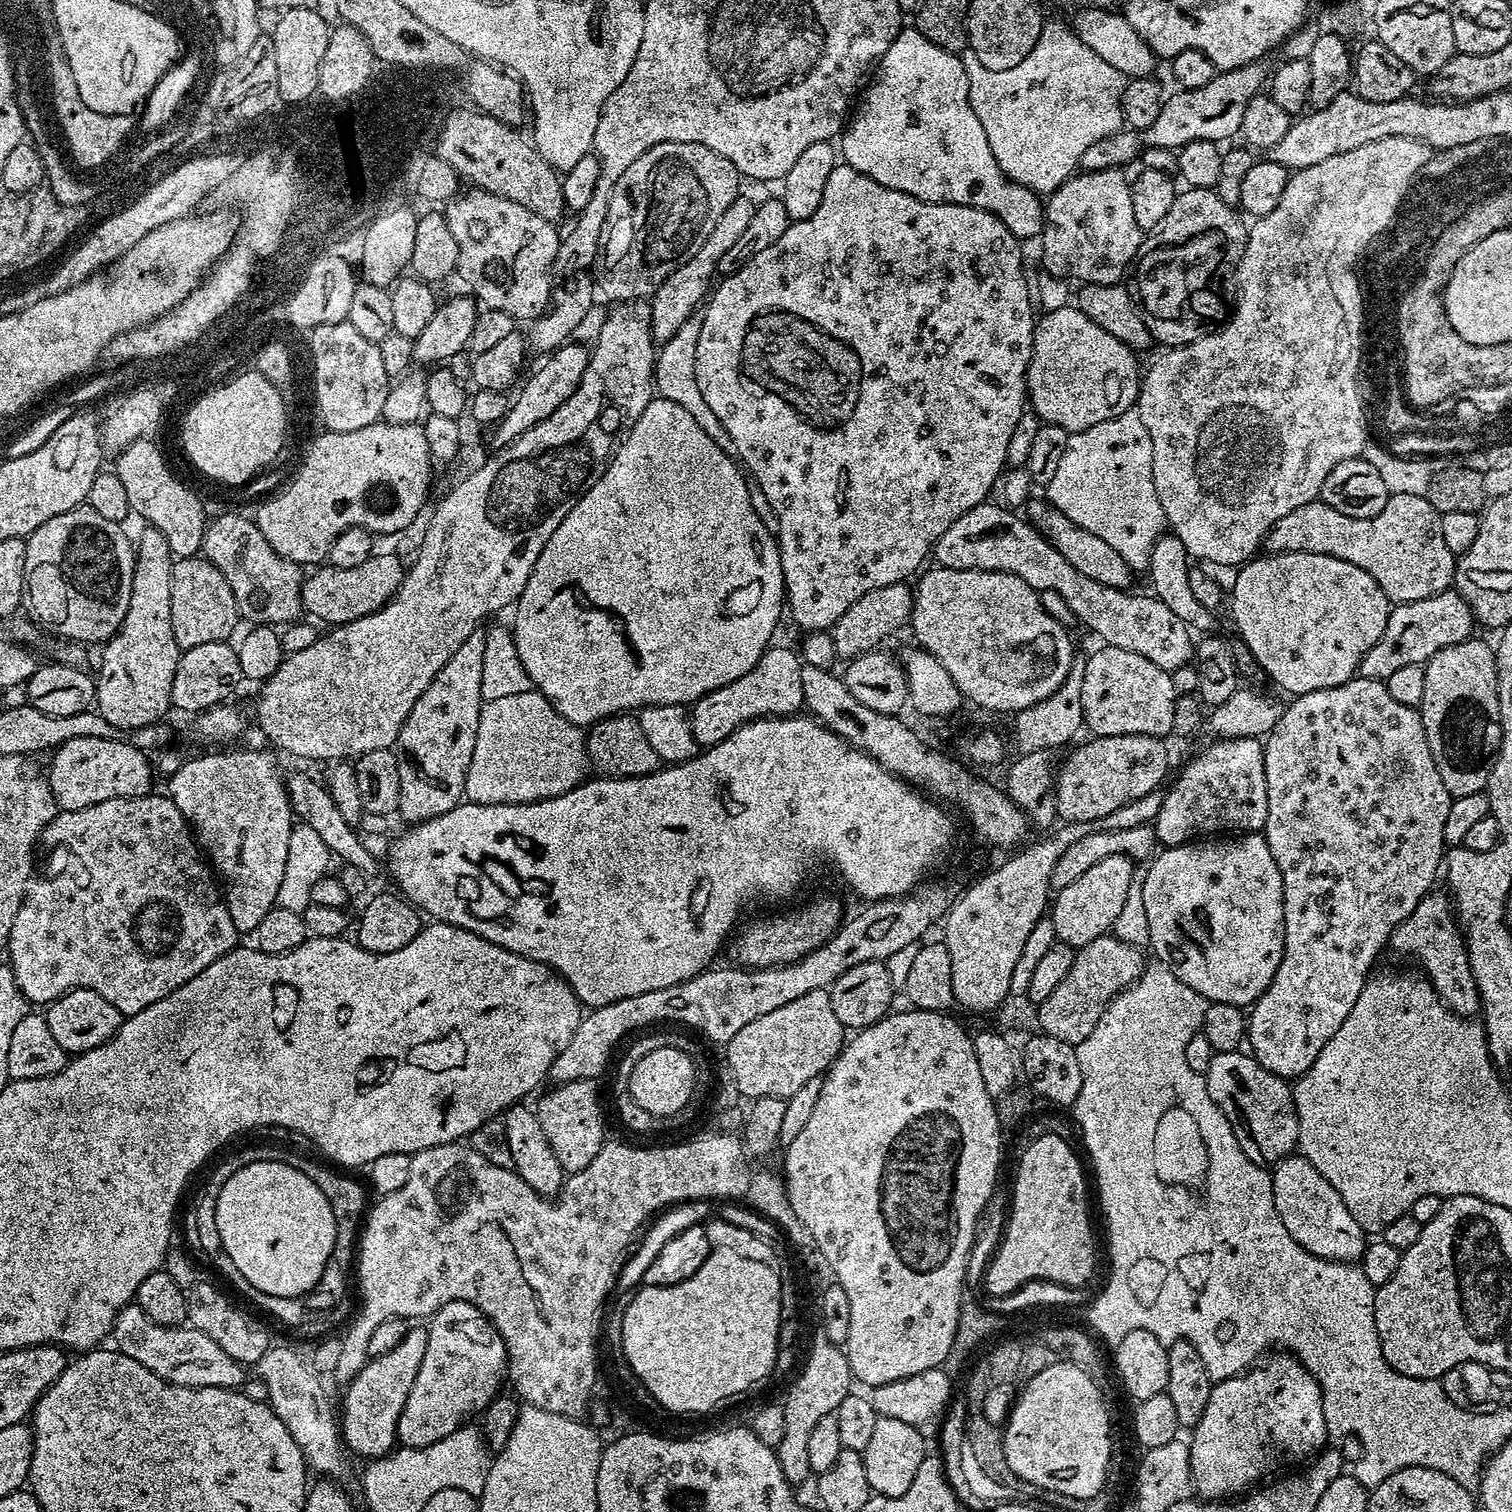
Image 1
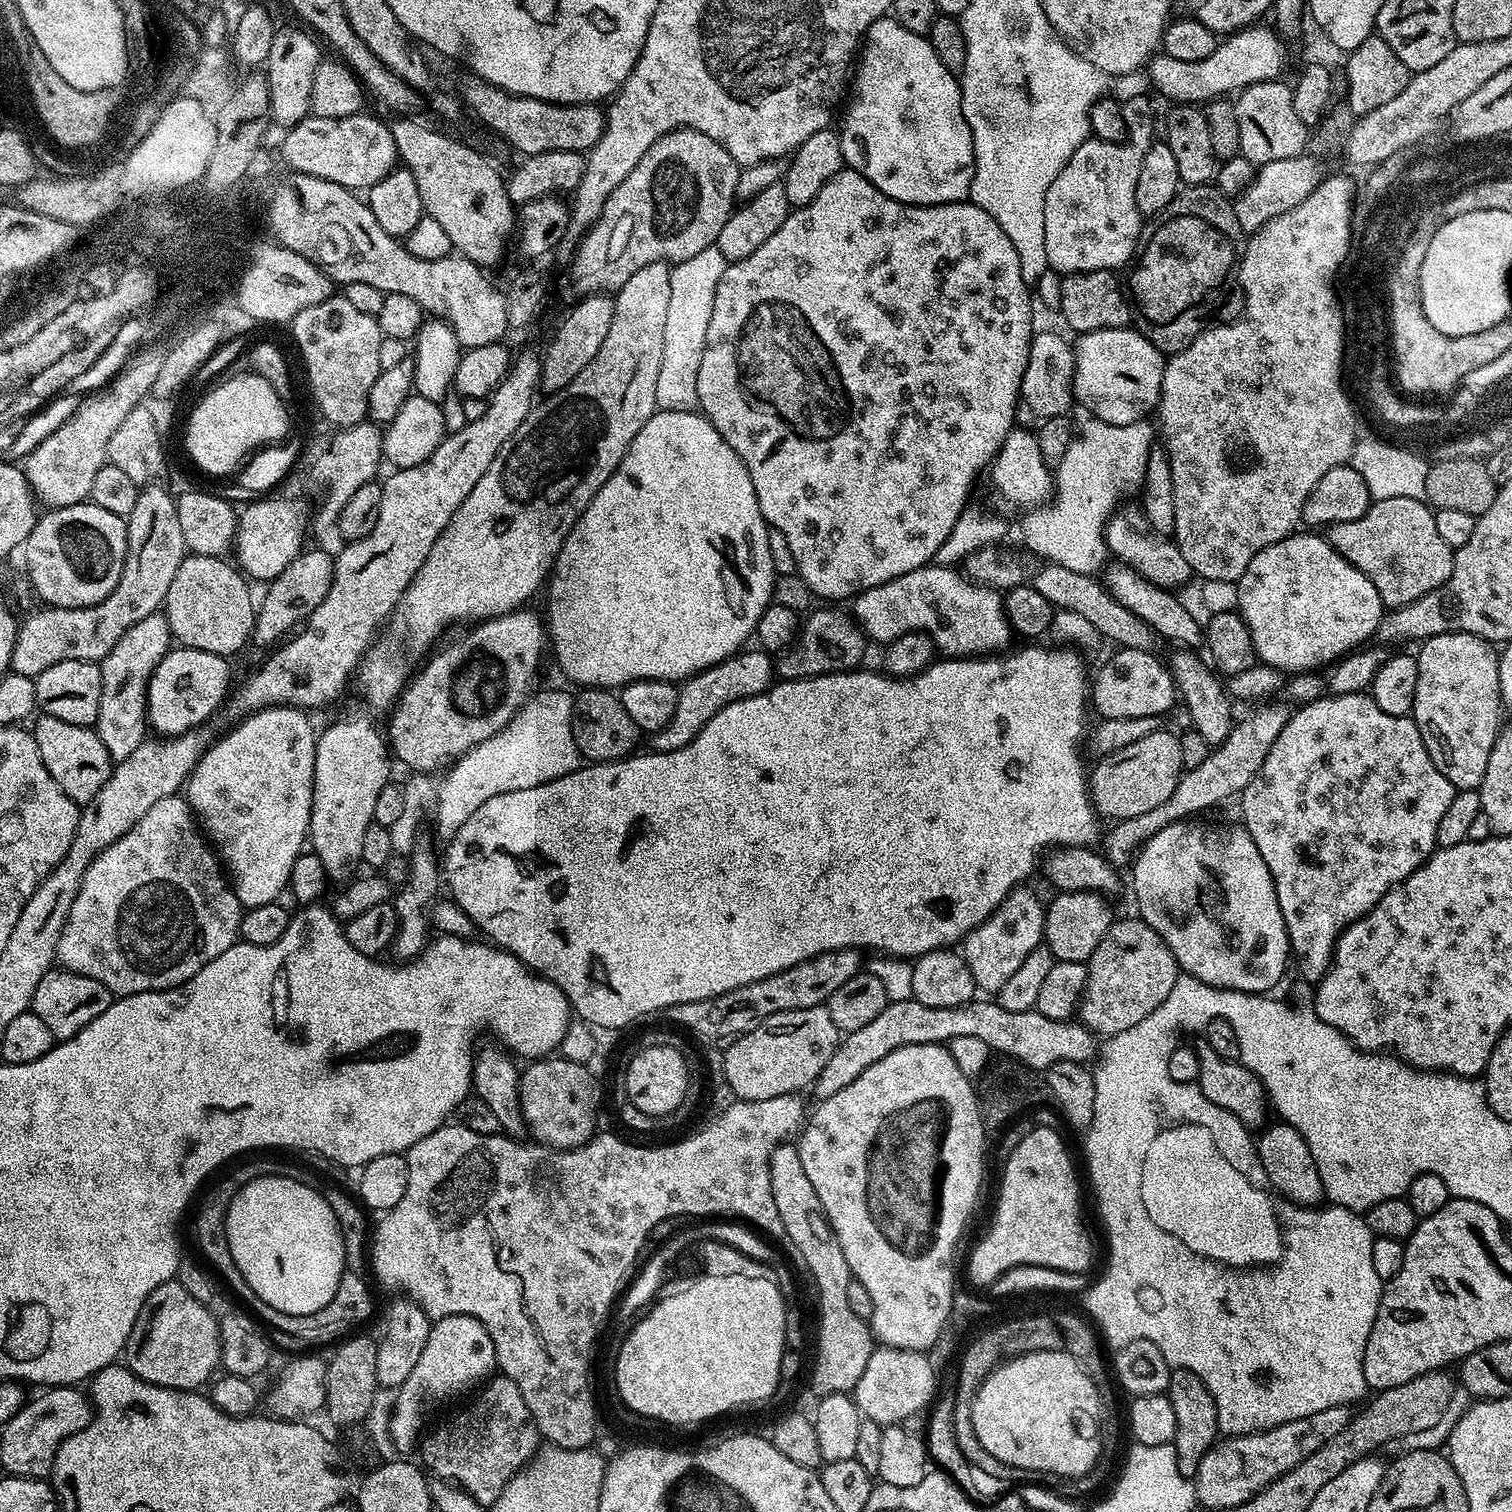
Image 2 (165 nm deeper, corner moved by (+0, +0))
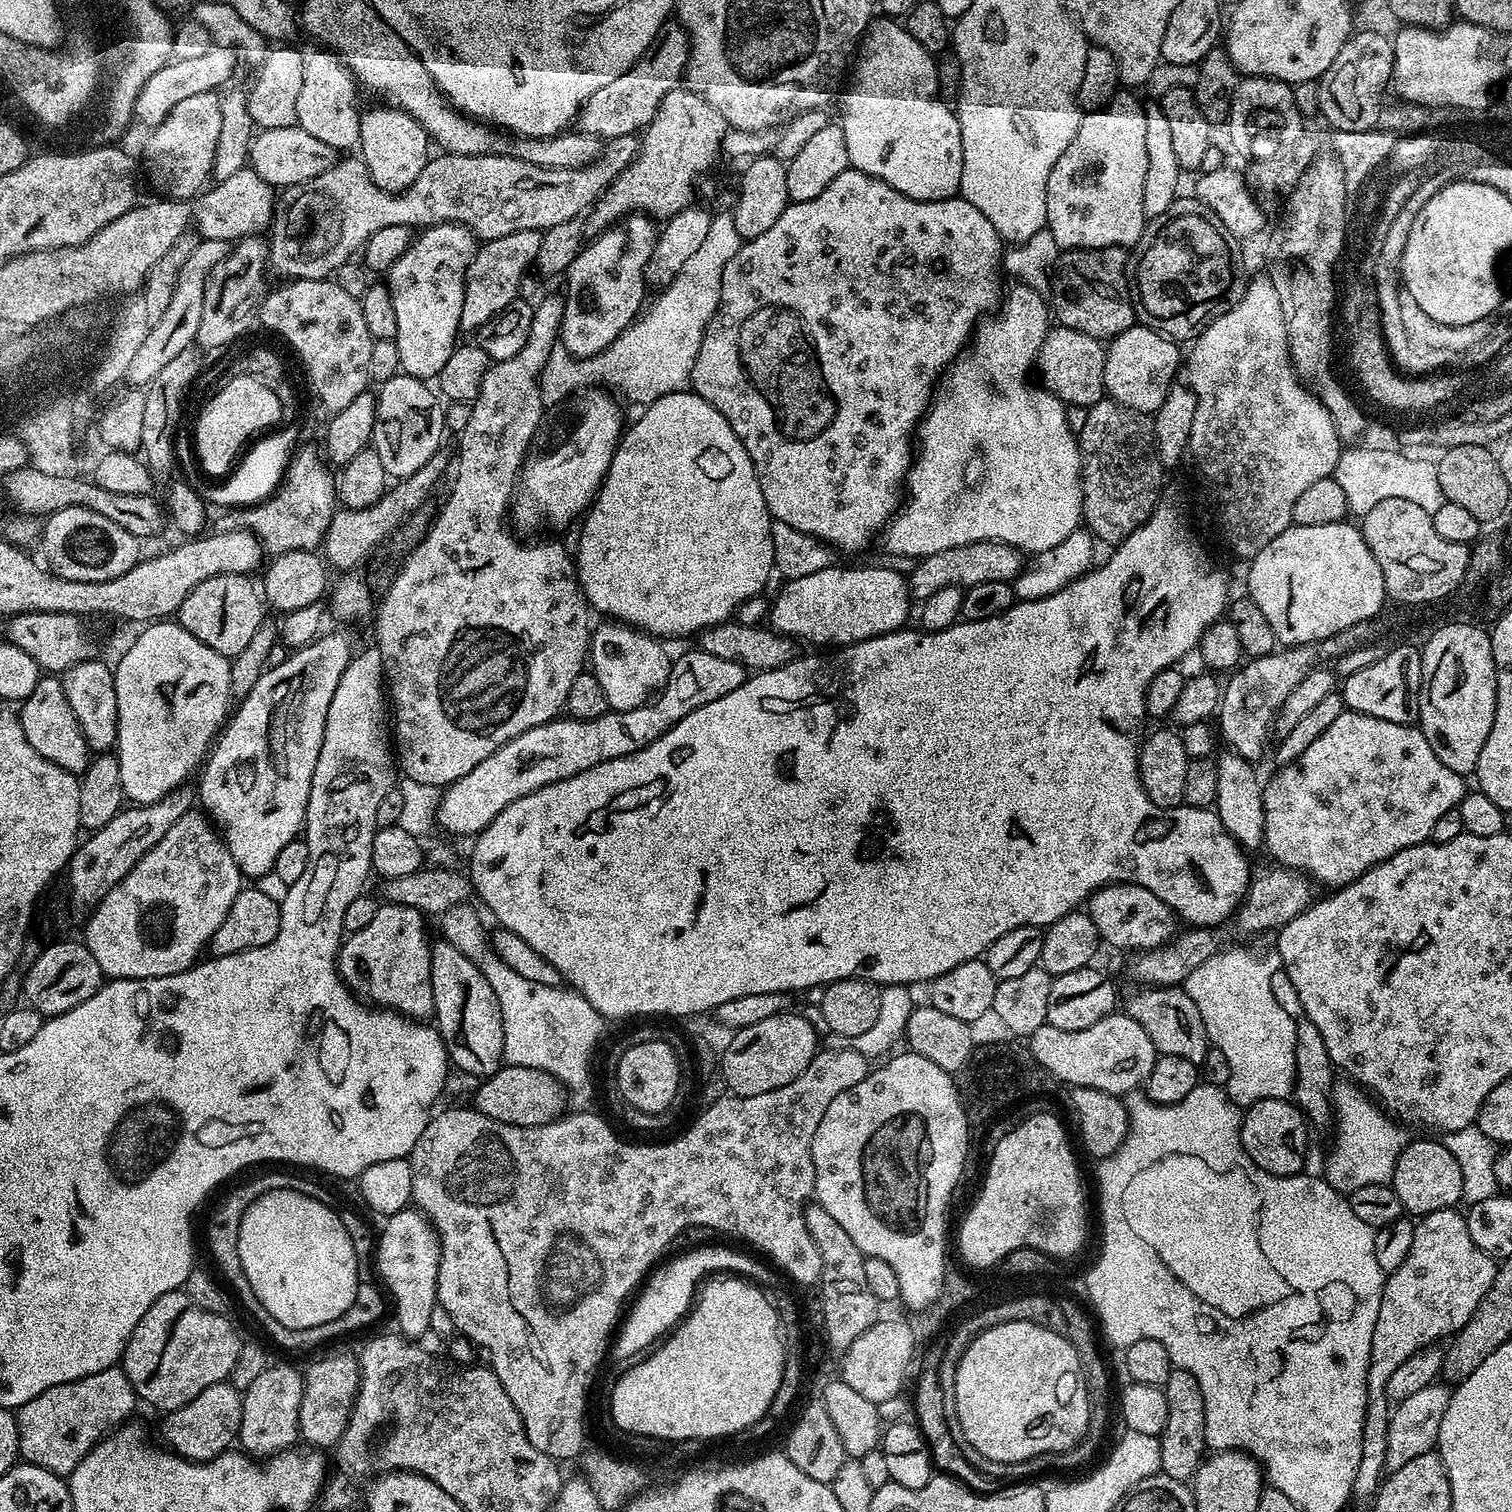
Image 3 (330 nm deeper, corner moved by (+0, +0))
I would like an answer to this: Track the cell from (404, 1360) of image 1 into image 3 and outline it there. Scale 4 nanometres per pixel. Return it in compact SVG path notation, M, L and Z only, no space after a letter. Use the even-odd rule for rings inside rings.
M415 1207L404 1208L398 1214L387 1217L383 1221L384 1233L379 1233L374 1244L374 1261L376 1268L380 1271L380 1276L384 1279L383 1287L390 1297L390 1304L396 1307L396 1324L399 1335L413 1341L419 1341L419 1336L424 1336L428 1332L428 1327L432 1324L432 1311L437 1311L436 1283L438 1282L438 1266L440 1265L440 1242L430 1227L429 1221L423 1212Z

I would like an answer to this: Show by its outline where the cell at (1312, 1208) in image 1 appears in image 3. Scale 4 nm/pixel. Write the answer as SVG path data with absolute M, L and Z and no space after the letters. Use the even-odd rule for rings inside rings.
M1266 1098L1247 1105L1240 1122L1240 1141L1249 1158L1275 1176L1299 1176L1308 1156L1309 1121L1291 1099Z

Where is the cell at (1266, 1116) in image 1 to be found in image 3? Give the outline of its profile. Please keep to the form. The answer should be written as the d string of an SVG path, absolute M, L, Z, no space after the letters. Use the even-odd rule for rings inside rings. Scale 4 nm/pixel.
M1144 986L1128 1000L1126 1011L1134 1022L1138 1022L1150 1034L1150 1042L1154 1042L1157 1053L1161 1056L1186 1058L1196 1065L1203 1065L1210 1047L1206 1034L1206 1026L1202 1022L1202 1014L1198 1014L1198 1006L1194 1006L1194 998L1185 994L1183 987L1151 987Z

